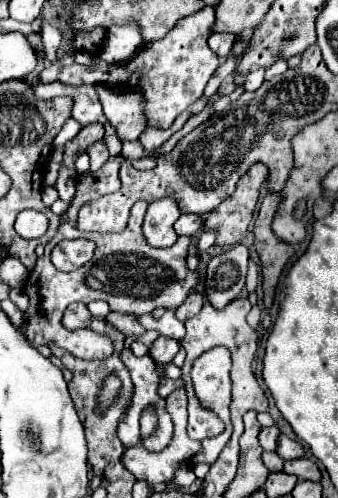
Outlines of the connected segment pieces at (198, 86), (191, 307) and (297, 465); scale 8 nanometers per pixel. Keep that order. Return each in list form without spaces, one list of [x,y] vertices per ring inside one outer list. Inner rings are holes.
[[[205,5],[197,15],[179,21],[179,25],[175,25],[175,29],[171,29],[171,33],[167,33],[165,39],[147,43],[147,49],[143,49],[143,53],[139,53],[139,57],[135,57],[135,61],[127,65],[101,65],[101,63],[95,67],[85,67],[77,63],[69,67],[51,65],[39,73],[39,83],[53,83],[53,81],[61,81],[67,85],[107,83],[123,89],[131,89],[135,85],[143,89],[143,93],[147,95],[149,125],[167,129],[177,119],[179,113],[183,113],[191,103],[195,103],[203,95],[209,77],[219,67],[219,57],[215,57],[215,53],[207,45],[213,21],[215,11],[211,5]]]
[[[197,291],[191,293],[191,297],[187,297],[187,301],[175,311],[175,313],[177,313],[177,319],[179,319],[179,321],[187,321],[189,317],[197,315],[197,313],[201,311],[203,303],[205,303],[205,297],[203,297],[201,293],[197,293]]]
[[[293,459],[293,461],[285,461],[285,473],[289,475],[297,475],[299,479],[309,479],[309,481],[319,481],[321,479],[321,471],[319,467],[311,461],[311,459]]]

